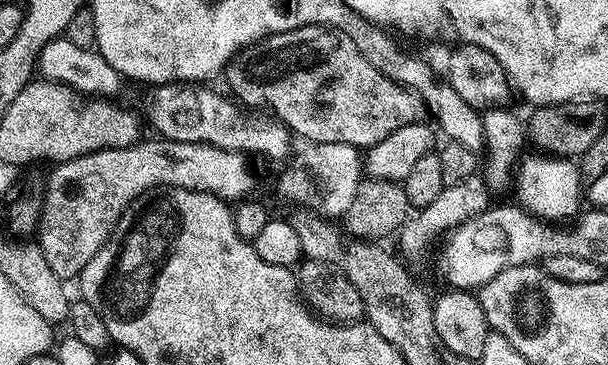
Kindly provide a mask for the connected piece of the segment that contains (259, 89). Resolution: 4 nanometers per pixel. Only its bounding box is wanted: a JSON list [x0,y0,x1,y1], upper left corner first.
[225,24,428,150]

